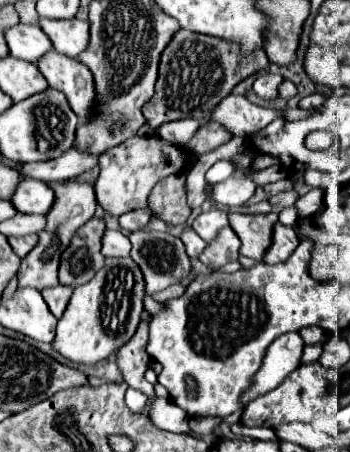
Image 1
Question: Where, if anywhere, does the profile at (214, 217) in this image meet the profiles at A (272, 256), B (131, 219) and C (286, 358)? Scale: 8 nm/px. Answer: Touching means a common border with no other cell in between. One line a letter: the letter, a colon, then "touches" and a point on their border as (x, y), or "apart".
A: apart
B: apart
C: apart

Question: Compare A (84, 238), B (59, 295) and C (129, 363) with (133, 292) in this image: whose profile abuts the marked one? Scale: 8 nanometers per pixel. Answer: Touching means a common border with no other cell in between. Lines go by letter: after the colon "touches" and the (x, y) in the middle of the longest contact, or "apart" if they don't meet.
A: touches (93, 276)
B: touches (67, 304)
C: touches (129, 340)

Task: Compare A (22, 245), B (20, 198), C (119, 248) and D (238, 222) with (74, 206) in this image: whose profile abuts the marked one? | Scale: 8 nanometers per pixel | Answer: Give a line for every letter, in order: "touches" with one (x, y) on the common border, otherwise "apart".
A: touches (33, 248)
B: touches (54, 197)
C: apart
D: apart

